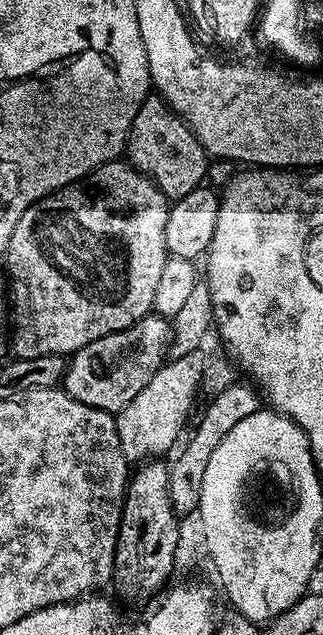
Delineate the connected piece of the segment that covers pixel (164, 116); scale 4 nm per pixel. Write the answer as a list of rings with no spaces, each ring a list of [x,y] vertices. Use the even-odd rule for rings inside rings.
[[[148,95],[143,101],[143,106],[137,111],[137,115],[131,124],[131,131],[127,134],[125,157],[134,165],[143,176],[154,181],[155,186],[169,199],[189,195],[189,191],[200,188],[207,177],[207,161],[209,154],[203,148],[203,144],[195,138],[195,133],[188,127],[187,122],[179,114],[171,110],[171,106],[158,95]]]

